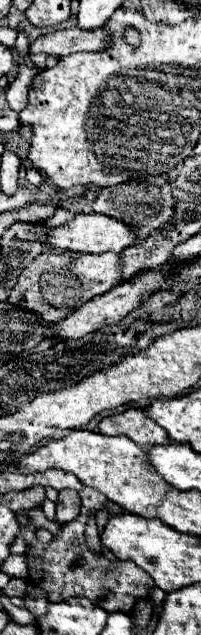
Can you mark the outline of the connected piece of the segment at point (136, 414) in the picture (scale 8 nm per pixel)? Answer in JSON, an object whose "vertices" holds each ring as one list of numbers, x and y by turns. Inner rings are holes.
{"vertices":[[129,408,115,416,105,416,99,428,107,436,115,436,115,434,129,436,135,444,143,446,145,450,171,442,167,432,155,420,151,420,145,410,139,408]]}

